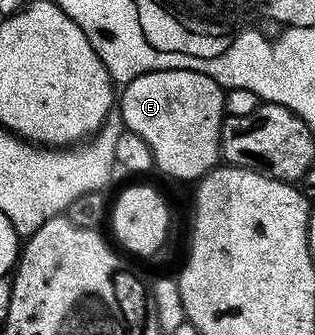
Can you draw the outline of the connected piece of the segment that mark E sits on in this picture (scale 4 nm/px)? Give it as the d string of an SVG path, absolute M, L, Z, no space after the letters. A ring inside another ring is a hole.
M151 70L148 74L140 74L137 78L131 79L127 83L128 87L124 90L124 95L119 95L118 110L120 106L120 114L124 117L124 122L129 131L138 136L142 136L142 140L146 140L146 144L150 144L150 152L156 161L155 169L161 170L164 174L169 174L172 178L192 178L191 180L199 180L213 169L221 161L222 151L220 148L220 136L224 129L224 119L226 111L224 111L224 94L225 87L218 85L213 78L206 76L202 72L194 72L193 70Z

